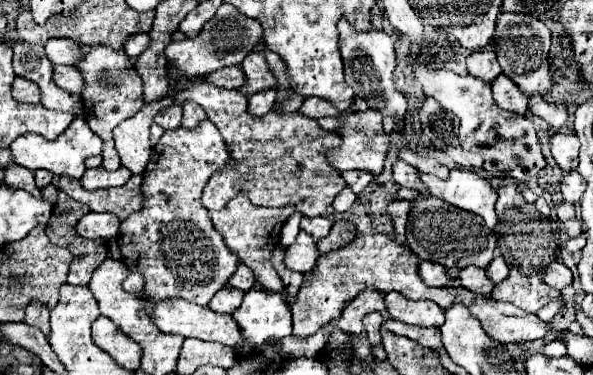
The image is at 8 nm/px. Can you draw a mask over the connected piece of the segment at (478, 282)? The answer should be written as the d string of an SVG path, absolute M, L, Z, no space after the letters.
M474 265L462 269L460 275L458 275L458 281L460 281L462 287L466 287L466 289L478 293L478 295L490 295L492 289L494 289L494 283L486 277L484 269L474 267Z

